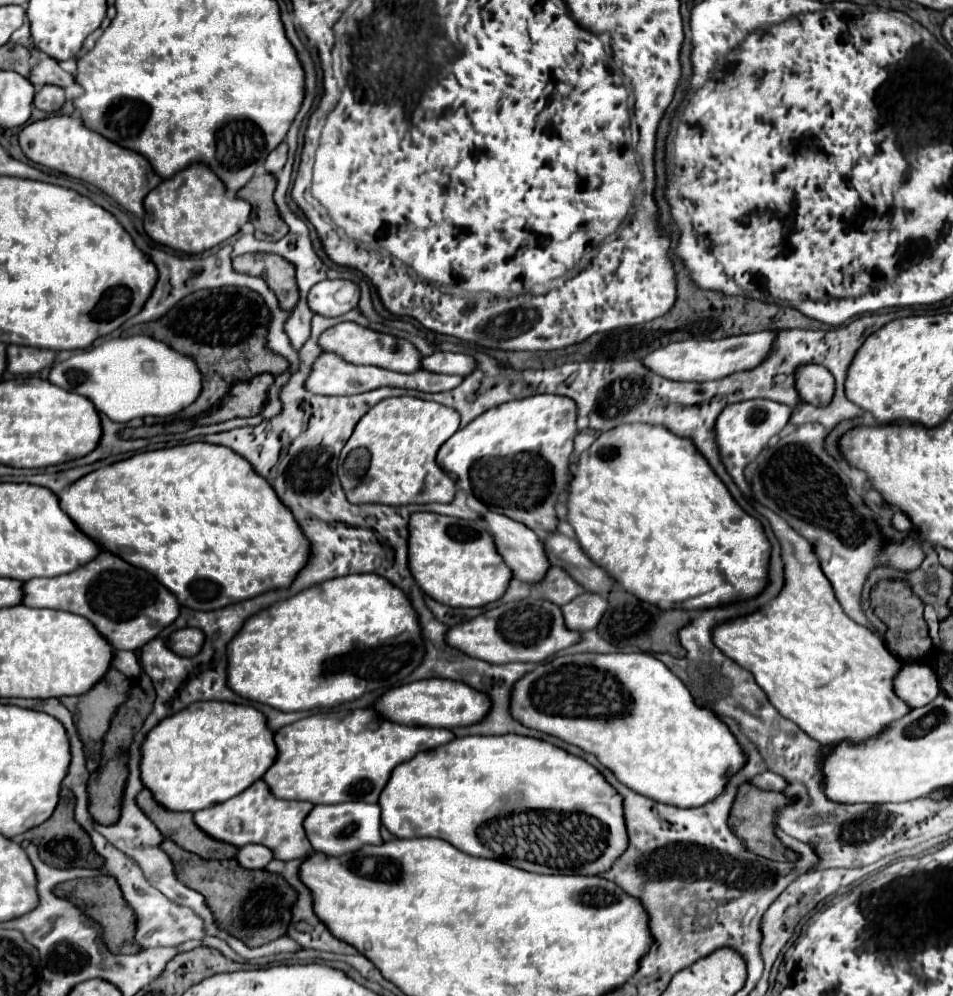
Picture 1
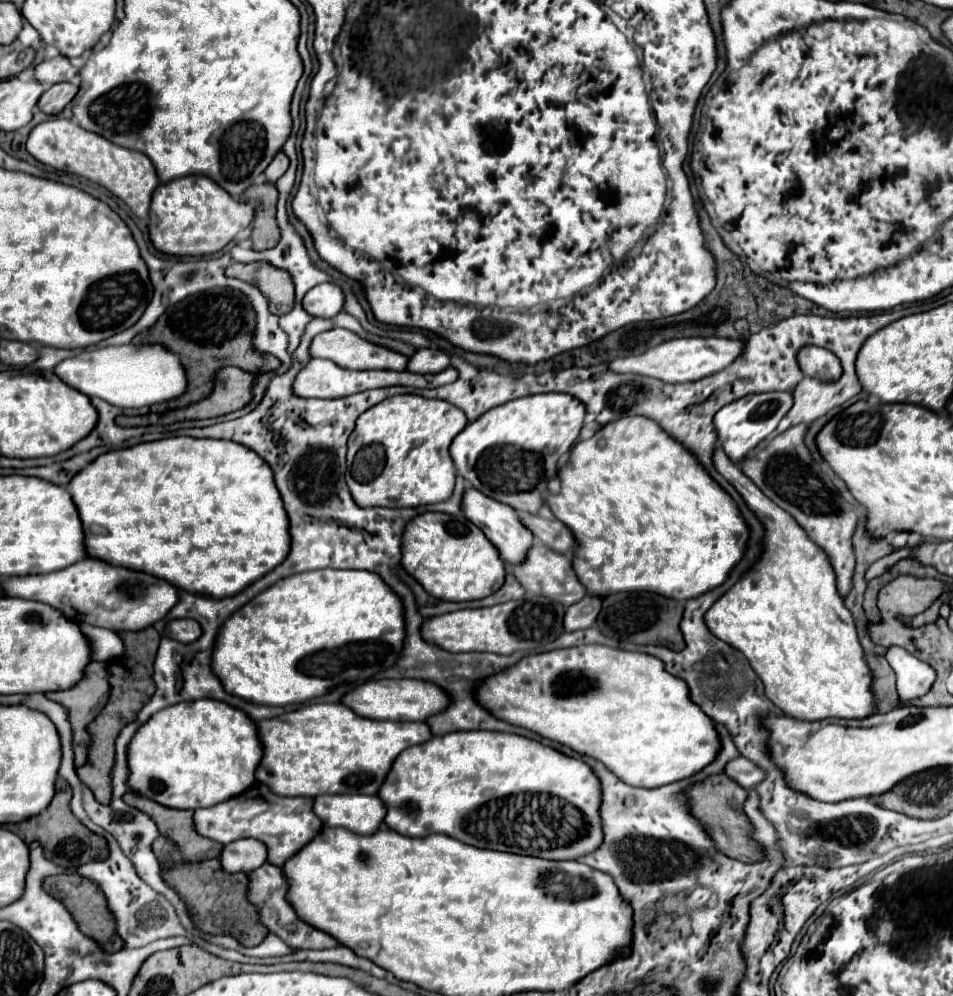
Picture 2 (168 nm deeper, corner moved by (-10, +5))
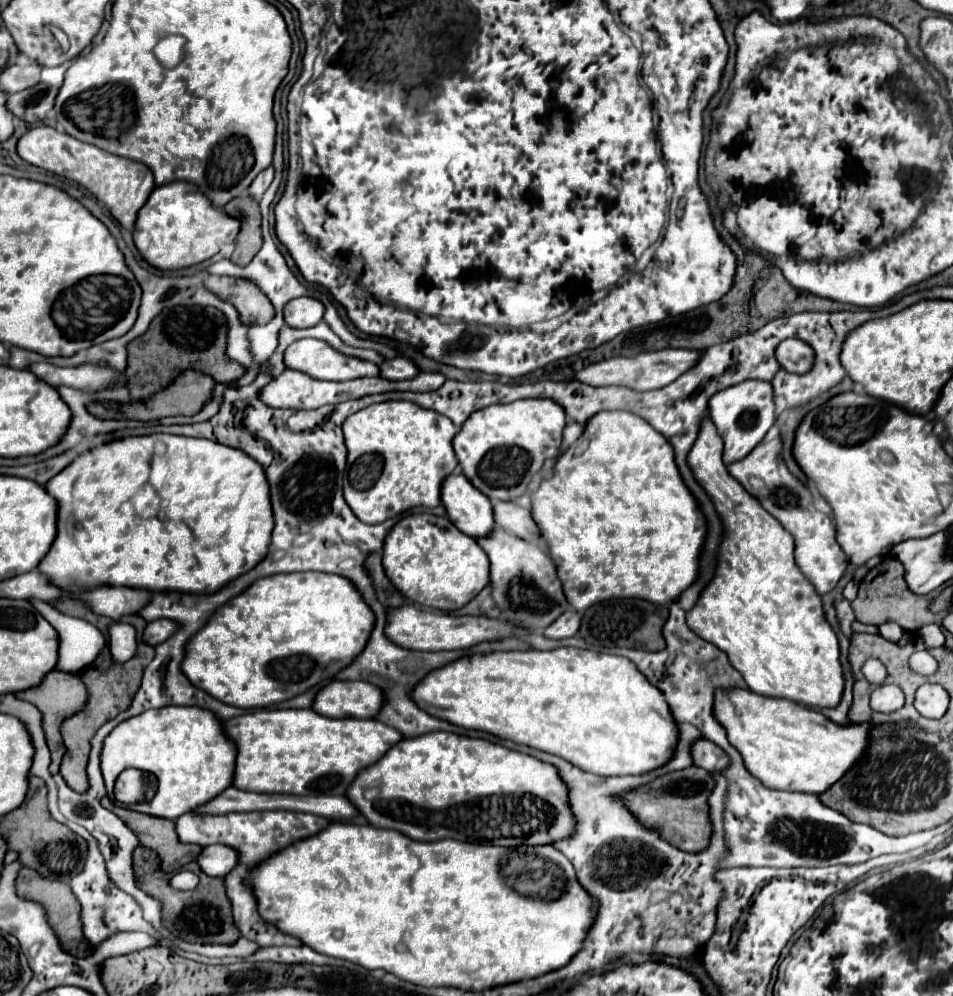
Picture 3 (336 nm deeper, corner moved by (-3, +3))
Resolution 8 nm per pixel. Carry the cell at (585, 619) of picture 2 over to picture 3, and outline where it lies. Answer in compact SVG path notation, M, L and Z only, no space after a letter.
M563 612L551 626L545 628L545 636L553 638L553 640L561 640L561 638L571 638L579 632L581 626L581 614L579 612Z

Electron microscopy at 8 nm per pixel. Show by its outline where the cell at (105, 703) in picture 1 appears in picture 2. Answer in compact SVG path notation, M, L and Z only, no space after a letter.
M92 662L86 668L84 678L70 690L64 692L48 692L46 694L50 700L66 706L70 710L70 724L74 728L74 752L76 752L76 766L84 766L86 764L86 746L90 746L90 732L88 732L88 724L100 714L102 706L106 706L108 698L110 698L110 682L108 682L108 666L104 662Z

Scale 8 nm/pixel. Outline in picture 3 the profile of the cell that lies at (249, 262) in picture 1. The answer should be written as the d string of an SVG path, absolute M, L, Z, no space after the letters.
M207 276L205 288L209 292L215 292L215 296L219 296L221 300L231 302L239 312L241 324L245 326L267 324L273 318L273 306L267 296L247 280L229 276Z

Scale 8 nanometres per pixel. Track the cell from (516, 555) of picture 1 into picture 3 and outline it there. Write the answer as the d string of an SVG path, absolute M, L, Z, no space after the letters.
M451 474L443 480L443 506L451 522L467 536L487 536L493 530L493 510L483 496L463 474Z

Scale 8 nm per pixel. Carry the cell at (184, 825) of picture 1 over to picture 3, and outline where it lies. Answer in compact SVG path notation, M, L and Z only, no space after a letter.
M107 796L101 800L101 804L107 810L115 812L137 834L141 846L157 852L157 856L161 858L163 872L179 870L181 866L185 866L187 862L193 862L199 856L201 846L179 842L173 820L163 820L163 818L127 810L127 808L111 802Z

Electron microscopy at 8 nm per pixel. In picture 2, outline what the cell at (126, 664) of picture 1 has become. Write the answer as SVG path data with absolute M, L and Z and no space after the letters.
M82 624L82 632L92 642L92 660L110 662L110 660L118 658L118 654L122 654L122 650L124 650L124 642L120 640L120 636L110 630Z

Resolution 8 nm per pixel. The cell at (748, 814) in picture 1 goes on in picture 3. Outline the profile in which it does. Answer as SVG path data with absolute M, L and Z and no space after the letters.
M689 766L677 772L667 772L649 784L623 792L621 804L645 826L655 830L663 840L683 852L701 852L709 844L711 824L707 814L707 796L713 790L713 780L707 770Z

